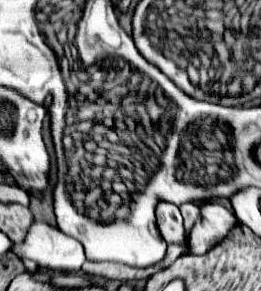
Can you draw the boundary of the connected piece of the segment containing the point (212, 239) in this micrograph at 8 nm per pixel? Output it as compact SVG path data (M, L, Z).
M217 202L201 206L201 220L189 232L191 254L207 254L235 226L235 216Z

